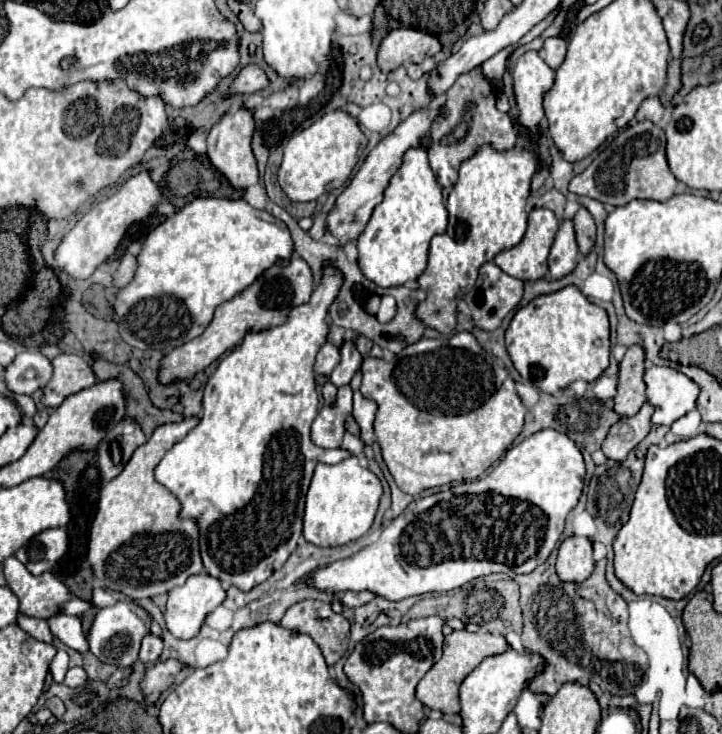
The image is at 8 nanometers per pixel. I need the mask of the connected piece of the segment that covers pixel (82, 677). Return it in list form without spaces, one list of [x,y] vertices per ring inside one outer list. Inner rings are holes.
[[[73,667],[65,675],[65,685],[67,687],[81,687],[87,683],[87,673],[83,667]]]

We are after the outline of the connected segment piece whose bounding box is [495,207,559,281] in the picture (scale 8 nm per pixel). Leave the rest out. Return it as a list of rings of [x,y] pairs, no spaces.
[[[543,207],[531,209],[525,237],[519,245],[501,251],[495,257],[495,265],[499,265],[507,275],[521,281],[543,279],[547,271],[549,249],[553,245],[557,229],[559,221],[555,219],[553,211]]]

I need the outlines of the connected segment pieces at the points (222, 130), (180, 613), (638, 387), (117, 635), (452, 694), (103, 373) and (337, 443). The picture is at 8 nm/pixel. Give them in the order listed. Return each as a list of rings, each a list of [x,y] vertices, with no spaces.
[[[241,107],[235,115],[225,115],[207,135],[207,157],[209,157],[211,165],[219,173],[223,173],[223,177],[229,181],[229,185],[237,191],[245,191],[259,181],[257,163],[255,163],[255,157],[251,151],[253,131],[255,131],[255,121],[253,121],[251,111]]]
[[[191,575],[185,585],[169,593],[165,621],[167,629],[179,639],[191,639],[201,629],[205,617],[225,601],[221,581],[207,575]]]
[[[631,345],[623,361],[619,363],[619,387],[615,395],[615,411],[621,417],[635,415],[647,401],[643,371],[645,371],[645,349],[641,345]]]
[[[117,601],[115,605],[97,611],[93,627],[89,631],[89,647],[95,657],[115,667],[131,667],[137,661],[139,645],[143,637],[149,635],[151,615],[141,607],[141,617],[139,617],[139,613],[135,613],[135,607],[137,605],[131,601]]]
[[[453,631],[445,637],[443,657],[439,663],[433,665],[433,671],[429,671],[421,683],[417,685],[417,699],[429,707],[439,709],[443,713],[459,713],[459,685],[461,681],[489,655],[499,655],[509,649],[509,643],[503,635],[491,635],[491,633],[469,633],[469,631]]]
[[[95,359],[93,371],[99,381],[109,381],[117,379],[123,383],[123,393],[125,393],[125,405],[127,405],[127,415],[133,417],[145,435],[149,437],[159,425],[181,421],[181,415],[169,411],[169,409],[155,409],[153,403],[147,397],[143,381],[125,365],[113,365],[103,359]]]
[[[349,385],[341,387],[337,391],[337,403],[335,407],[323,407],[317,415],[317,419],[311,425],[311,439],[317,447],[325,449],[337,449],[341,447],[343,433],[345,433],[345,417],[351,413],[351,401],[353,391]]]

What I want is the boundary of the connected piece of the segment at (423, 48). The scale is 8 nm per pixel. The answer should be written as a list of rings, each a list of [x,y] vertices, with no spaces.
[[[393,29],[389,31],[377,51],[377,65],[383,73],[389,73],[403,65],[403,61],[421,63],[425,57],[431,57],[441,51],[437,37],[417,31],[417,29]]]

